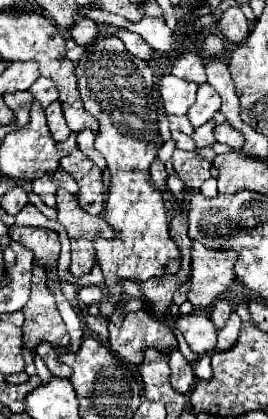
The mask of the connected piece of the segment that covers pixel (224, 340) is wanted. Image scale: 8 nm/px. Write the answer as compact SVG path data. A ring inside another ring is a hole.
M233 312L231 318L227 320L225 328L217 332L217 338L219 338L217 350L227 350L227 348L231 348L231 346L237 342L237 338L239 338L239 328L241 328L241 320L239 320L239 316Z

